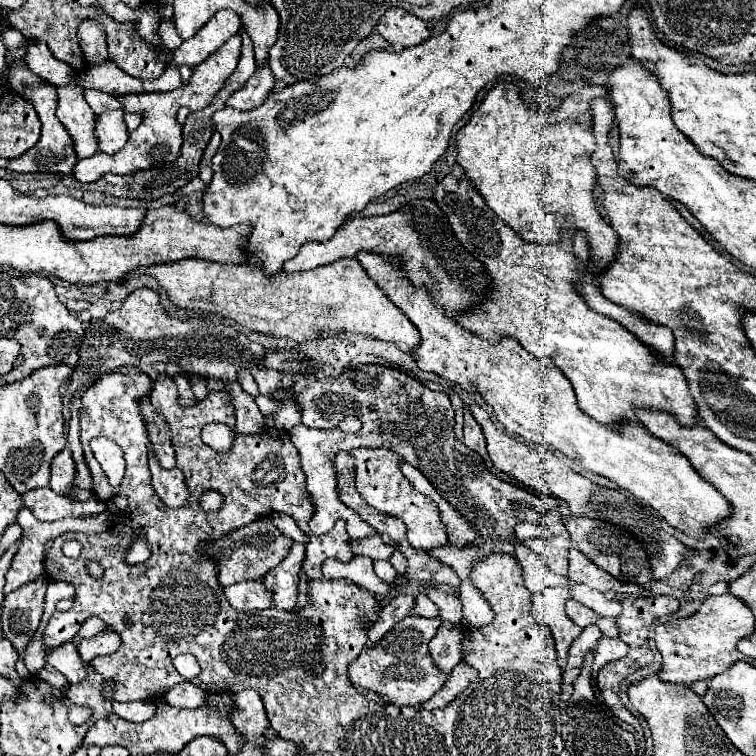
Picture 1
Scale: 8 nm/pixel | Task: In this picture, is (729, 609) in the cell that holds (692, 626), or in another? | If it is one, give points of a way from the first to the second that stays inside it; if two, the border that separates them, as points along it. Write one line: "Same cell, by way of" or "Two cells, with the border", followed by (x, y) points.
Same cell, by way of (705, 624)

